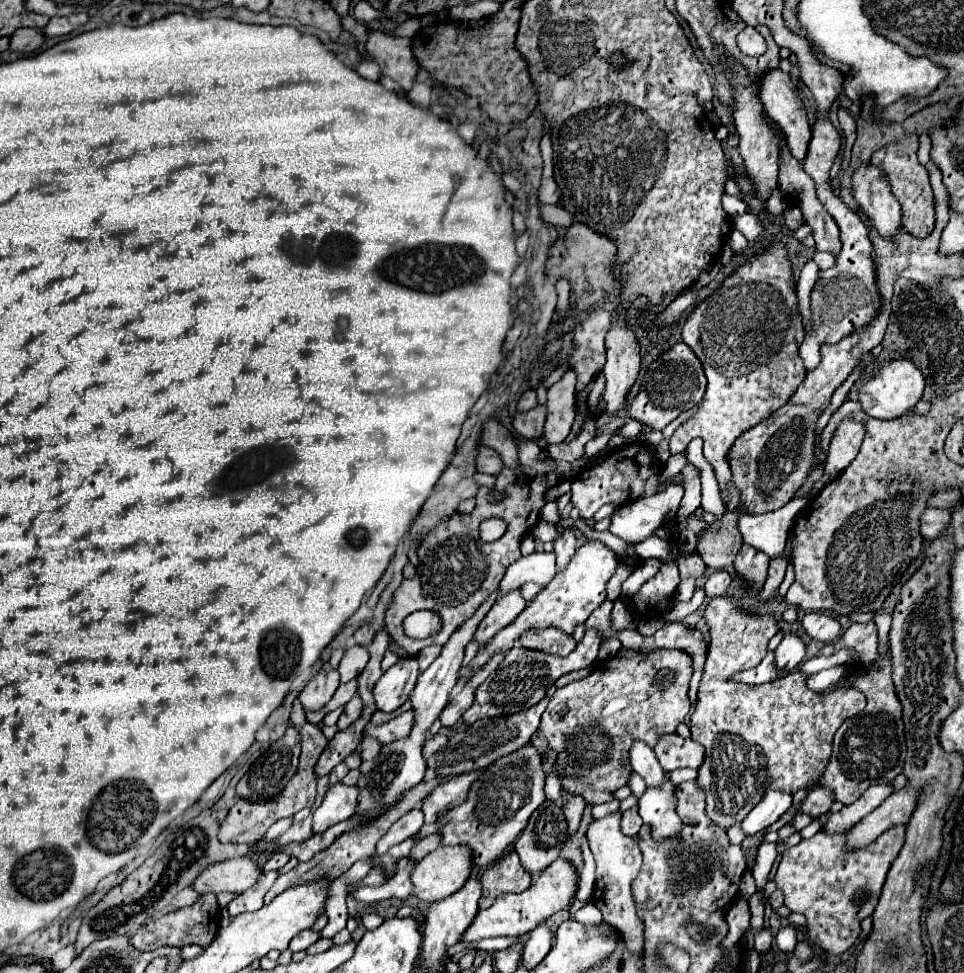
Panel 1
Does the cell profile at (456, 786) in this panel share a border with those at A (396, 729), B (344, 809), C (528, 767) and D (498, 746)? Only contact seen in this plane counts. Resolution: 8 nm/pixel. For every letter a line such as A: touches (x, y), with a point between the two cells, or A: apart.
A: apart
B: apart
C: touches (465, 798)
D: touches (467, 772)

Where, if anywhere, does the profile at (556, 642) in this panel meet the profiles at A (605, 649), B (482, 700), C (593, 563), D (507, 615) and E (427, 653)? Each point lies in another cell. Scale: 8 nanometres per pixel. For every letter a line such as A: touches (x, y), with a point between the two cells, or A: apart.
A: apart
B: touches (546, 651)
C: touches (544, 627)
D: apart
E: apart

